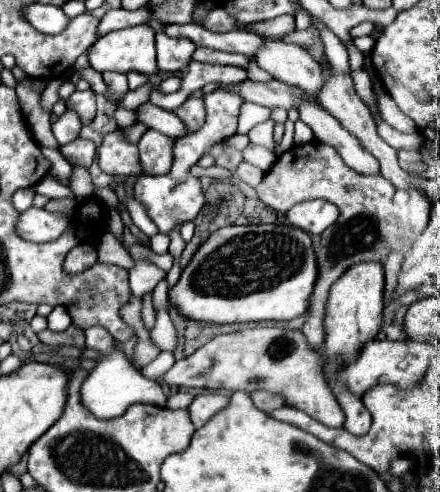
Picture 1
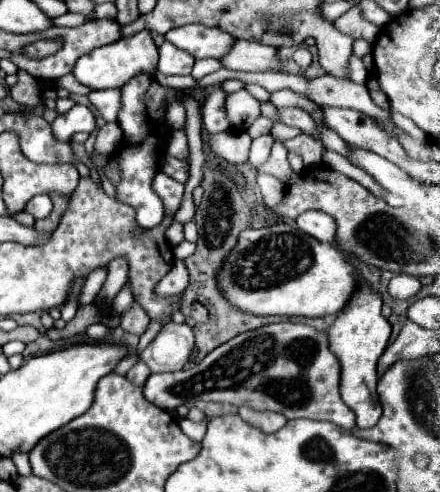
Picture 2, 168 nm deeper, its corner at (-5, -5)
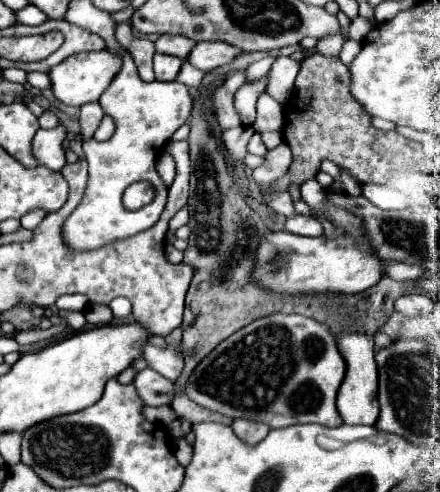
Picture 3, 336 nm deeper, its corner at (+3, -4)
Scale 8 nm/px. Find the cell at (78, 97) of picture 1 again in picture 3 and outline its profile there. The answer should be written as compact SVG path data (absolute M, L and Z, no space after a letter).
M58 124L56 128L44 130L40 128L32 140L34 156L40 160L42 166L50 170L62 170L66 164L62 142L66 140L66 128L64 124Z

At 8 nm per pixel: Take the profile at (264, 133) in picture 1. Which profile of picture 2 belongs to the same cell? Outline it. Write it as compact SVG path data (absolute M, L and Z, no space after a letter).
M302 132L294 140L280 141L288 149L302 157L304 169L308 170L322 162L324 147L321 141Z

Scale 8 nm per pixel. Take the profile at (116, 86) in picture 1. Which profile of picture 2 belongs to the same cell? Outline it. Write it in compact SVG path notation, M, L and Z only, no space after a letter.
M104 89L104 91L90 91L90 103L102 115L104 121L116 121L120 109L120 89Z

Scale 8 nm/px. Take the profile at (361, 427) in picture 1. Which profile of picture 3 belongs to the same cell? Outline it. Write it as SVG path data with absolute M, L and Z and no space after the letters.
M340 332L338 338L338 350L342 358L346 360L346 376L342 380L342 386L338 390L338 412L344 420L344 424L374 424L378 418L378 402L376 402L376 390L378 390L378 370L374 360L374 338L364 332Z

